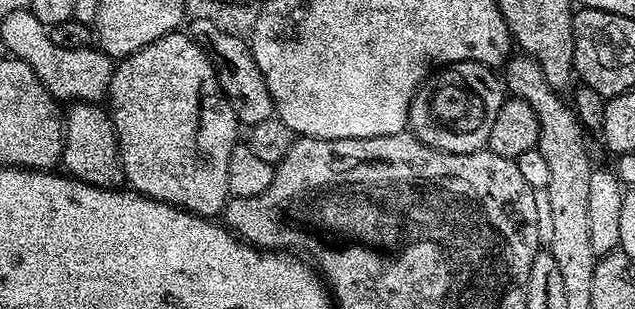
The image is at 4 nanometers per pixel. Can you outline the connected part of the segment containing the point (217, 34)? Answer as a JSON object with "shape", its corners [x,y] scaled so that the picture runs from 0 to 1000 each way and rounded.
{"shape":[[[302,61],[296,65],[294,107],[329,175],[348,294],[361,317],[375,401],[394,414],[408,392],[431,382],[430,317],[414,262],[414,236],[408,236],[397,149],[387,129],[384,139],[376,117],[353,100],[335,61]]]}

